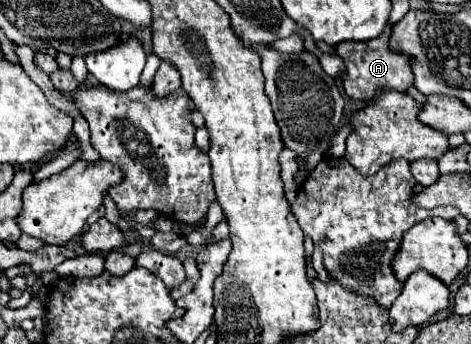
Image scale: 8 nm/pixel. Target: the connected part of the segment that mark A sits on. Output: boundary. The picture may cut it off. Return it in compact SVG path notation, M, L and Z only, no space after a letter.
M386 28L378 38L366 40L366 42L342 42L342 46L336 46L336 54L346 64L344 90L352 100L364 100L370 102L378 96L380 90L396 90L406 92L414 84L414 74L410 66L410 56L392 52L390 50L390 30Z

